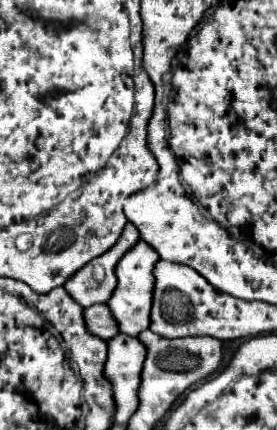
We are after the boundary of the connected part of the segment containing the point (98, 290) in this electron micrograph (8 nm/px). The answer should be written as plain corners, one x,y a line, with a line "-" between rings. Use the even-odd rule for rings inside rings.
128,222
120,240
112,246
112,250
88,262
88,266
76,272
68,280
68,284
64,284
64,288
84,308
94,304
106,304
116,288
116,272
114,272
116,264
128,250
132,250
132,246
136,246
138,240
140,240
138,230
134,228
134,224

